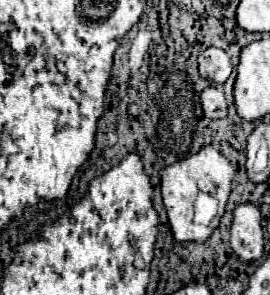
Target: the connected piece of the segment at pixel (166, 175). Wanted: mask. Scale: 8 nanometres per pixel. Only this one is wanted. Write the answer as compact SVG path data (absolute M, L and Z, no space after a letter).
M212 145L202 147L196 155L180 159L162 171L162 201L176 241L204 243L212 235L220 223L220 217L224 215L232 179L232 163Z

